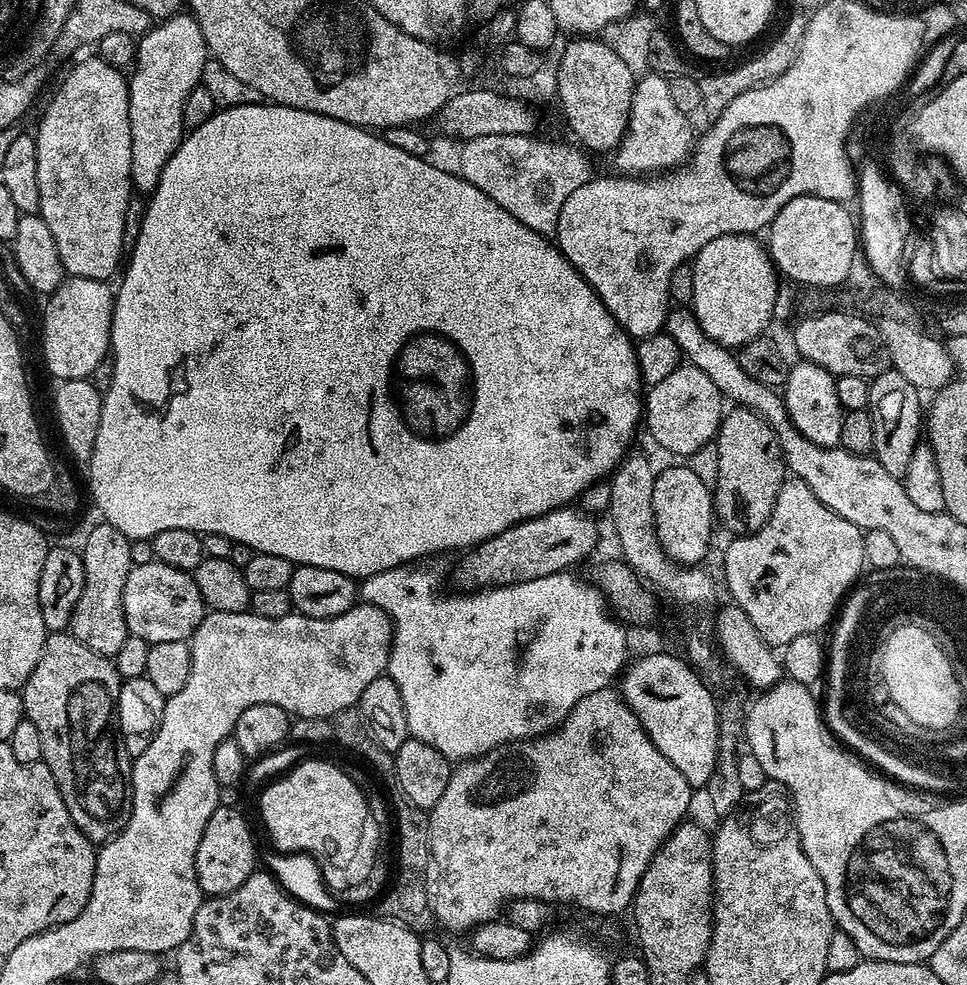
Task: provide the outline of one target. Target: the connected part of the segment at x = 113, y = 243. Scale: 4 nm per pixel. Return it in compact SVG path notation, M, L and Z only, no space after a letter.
M96 54L78 61L69 70L60 84L60 89L49 102L48 109L45 110L44 117L40 120L40 129L35 129L34 135L38 150L38 198L40 199L38 215L46 222L46 226L50 226L50 234L54 234L54 243L58 246L58 258L62 258L65 273L78 278L111 281L117 275L122 264L122 257L126 252L122 242L123 226L125 225L127 203L130 202L134 193L130 174L130 118L128 117L128 80L125 73L121 69L110 66Z

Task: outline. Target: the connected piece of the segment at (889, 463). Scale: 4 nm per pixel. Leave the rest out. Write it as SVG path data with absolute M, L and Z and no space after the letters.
M894 370L879 372L870 380L870 402L867 412L874 422L874 446L872 456L880 463L886 474L902 478L910 467L910 458L922 442L922 404L921 393L902 374Z

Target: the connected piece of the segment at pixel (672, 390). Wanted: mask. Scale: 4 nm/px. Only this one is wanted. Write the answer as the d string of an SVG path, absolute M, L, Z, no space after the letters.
M681 364L665 380L651 385L644 398L644 426L647 426L651 438L662 449L683 458L690 457L715 439L723 413L724 399L718 386L702 370L689 364Z

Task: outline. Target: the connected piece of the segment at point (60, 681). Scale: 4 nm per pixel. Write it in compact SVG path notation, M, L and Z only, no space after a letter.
M65 630L45 638L38 666L22 689L24 715L42 734L42 762L54 774L70 818L93 842L117 836L132 813L134 760L114 727L121 683L109 657L94 654L90 646Z

